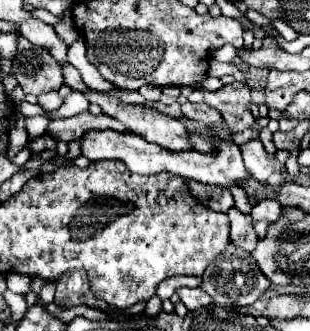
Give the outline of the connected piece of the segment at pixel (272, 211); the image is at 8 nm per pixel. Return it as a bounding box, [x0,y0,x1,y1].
[251,199,280,225]

